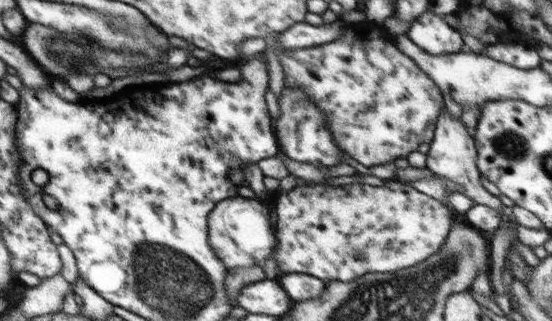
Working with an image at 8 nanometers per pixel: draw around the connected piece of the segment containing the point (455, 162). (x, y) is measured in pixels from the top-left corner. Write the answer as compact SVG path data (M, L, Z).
M446 107L440 110L438 115L438 122L436 122L436 130L434 131L434 138L430 143L430 151L426 155L426 168L430 172L440 176L440 178L446 178L456 184L458 192L464 194L464 196L470 198L474 203L480 205L486 205L495 209L498 213L501 213L501 227L511 227L516 233L517 224L511 221L504 214L502 207L502 201L498 196L488 193L482 183L480 183L480 177L478 166L476 164L476 158L478 153L476 151L473 136L470 136L469 129L461 121L461 119L454 118L454 115L450 114Z

